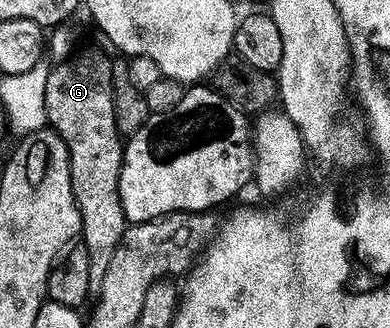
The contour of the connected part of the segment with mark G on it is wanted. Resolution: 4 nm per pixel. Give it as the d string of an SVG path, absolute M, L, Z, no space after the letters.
M79 51L70 54L67 59L54 62L53 67L48 68L45 117L48 126L56 131L57 135L67 145L69 168L71 169L71 189L81 214L79 239L80 242L84 243L89 254L91 284L96 285L103 281L103 273L107 273L107 264L111 261L111 253L115 253L115 245L119 245L127 226L123 205L119 201L119 193L117 192L123 143L115 125L113 64L110 56L105 56L101 51Z

